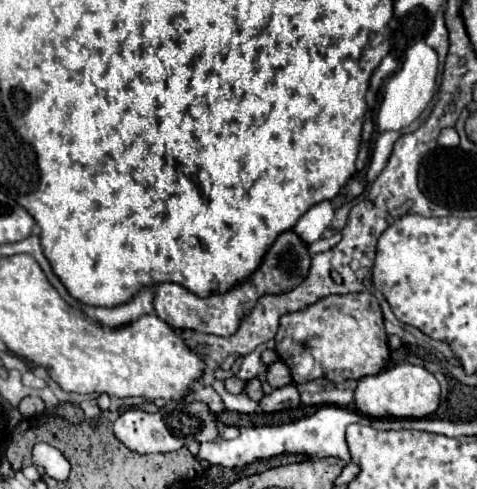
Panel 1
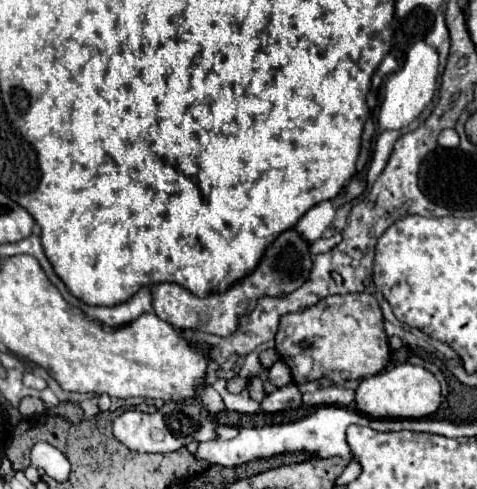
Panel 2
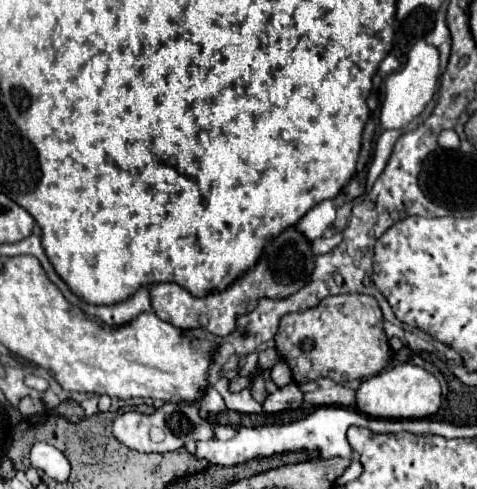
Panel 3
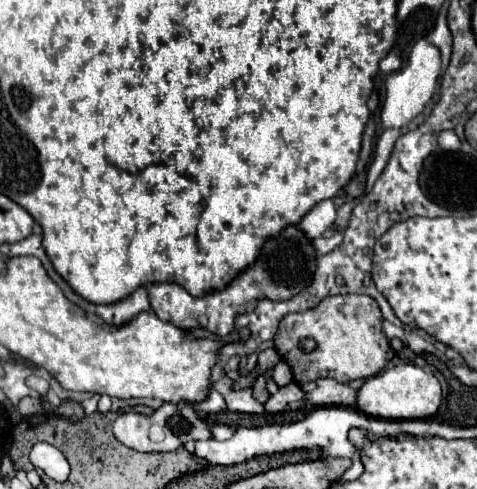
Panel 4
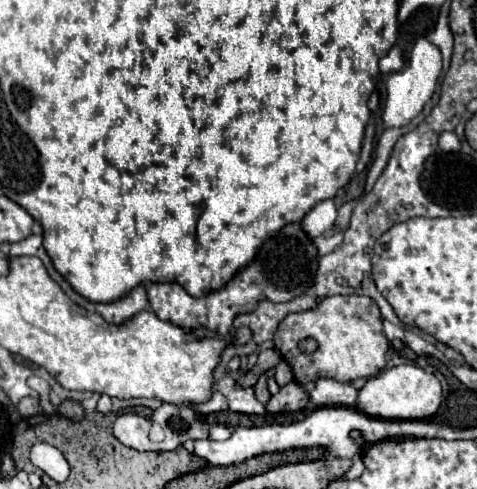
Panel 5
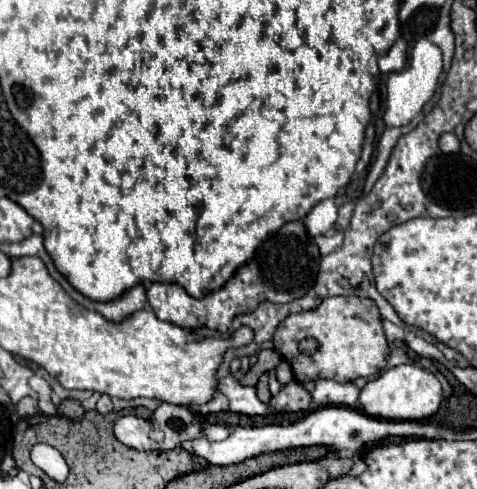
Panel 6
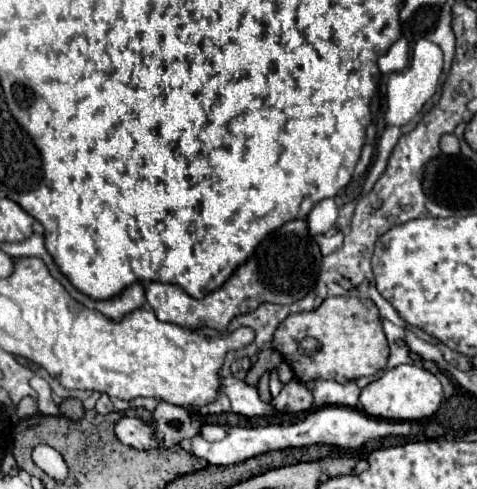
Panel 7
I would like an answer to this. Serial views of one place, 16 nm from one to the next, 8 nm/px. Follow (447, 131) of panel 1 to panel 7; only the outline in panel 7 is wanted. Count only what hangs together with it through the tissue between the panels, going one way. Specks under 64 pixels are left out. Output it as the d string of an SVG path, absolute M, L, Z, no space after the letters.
M444 134L440 138L440 150L444 154L458 154L460 152L460 144L458 144L458 138L454 134Z

